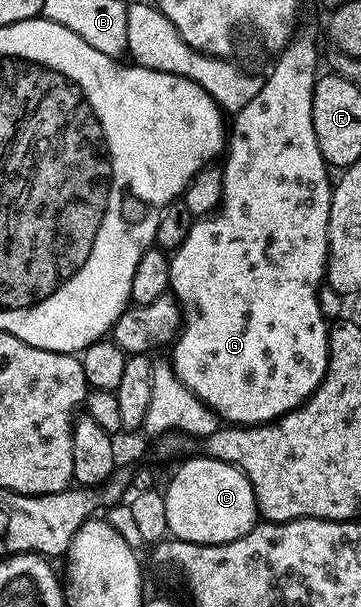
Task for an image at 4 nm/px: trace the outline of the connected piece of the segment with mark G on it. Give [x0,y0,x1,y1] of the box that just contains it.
[168,24,333,425]

